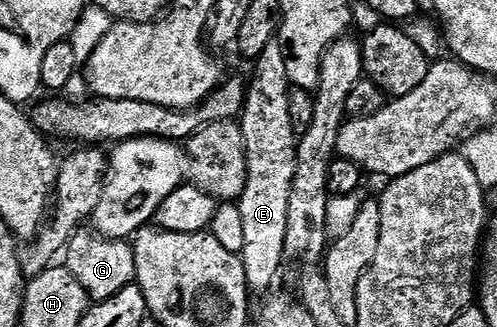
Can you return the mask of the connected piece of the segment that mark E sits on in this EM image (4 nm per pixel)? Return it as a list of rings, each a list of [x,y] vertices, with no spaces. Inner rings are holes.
[[[278,40],[271,41],[261,55],[254,58],[255,70],[251,81],[246,82],[243,98],[243,112],[238,122],[243,132],[243,149],[247,153],[247,182],[245,191],[239,196],[237,206],[240,209],[242,230],[245,231],[244,249],[241,254],[245,267],[247,288],[252,294],[266,294],[271,284],[279,277],[279,268],[285,262],[285,226],[289,224],[289,191],[293,187],[295,170],[295,146],[297,135],[293,123],[289,120],[289,91],[293,88],[289,71],[285,71],[285,53]]]

